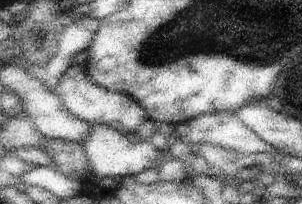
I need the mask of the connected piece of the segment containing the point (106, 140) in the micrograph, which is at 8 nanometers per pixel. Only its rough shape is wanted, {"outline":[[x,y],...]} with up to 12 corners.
{"outline":[[92,126],[83,145],[100,178],[162,164],[148,139]]}

